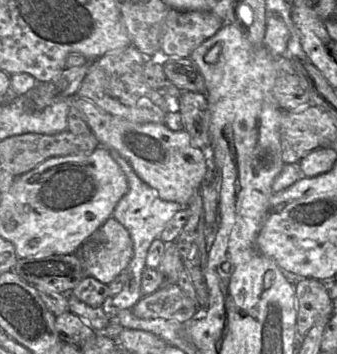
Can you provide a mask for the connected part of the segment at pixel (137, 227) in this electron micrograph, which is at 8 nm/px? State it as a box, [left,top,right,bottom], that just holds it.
[108,149,187,310]

